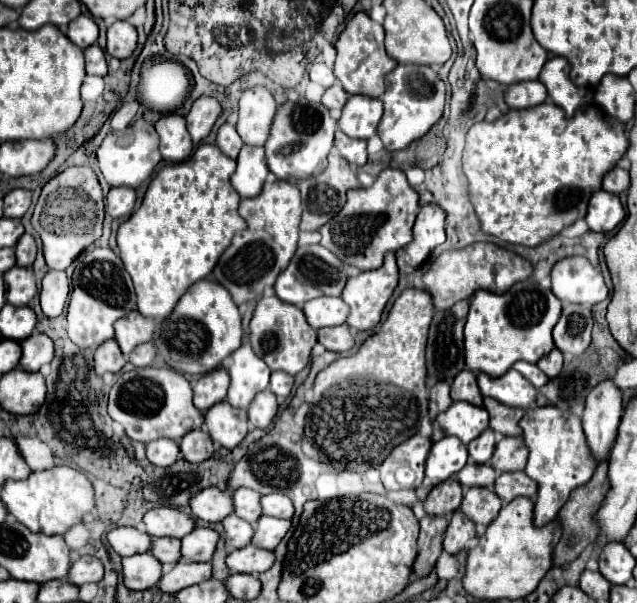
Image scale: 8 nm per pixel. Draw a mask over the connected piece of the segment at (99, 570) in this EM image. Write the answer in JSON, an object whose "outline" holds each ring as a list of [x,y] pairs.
{"outline":[[[84,555],[72,563],[68,579],[74,585],[84,585],[84,583],[98,583],[98,579],[102,579],[102,575],[104,575],[102,561],[96,557]]]}

